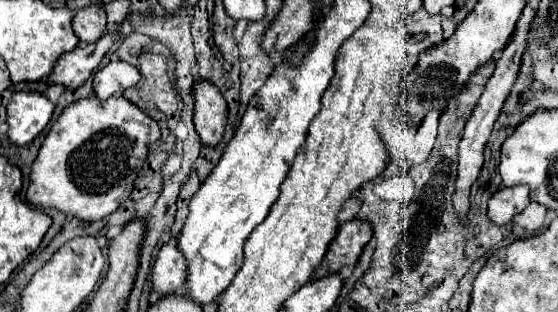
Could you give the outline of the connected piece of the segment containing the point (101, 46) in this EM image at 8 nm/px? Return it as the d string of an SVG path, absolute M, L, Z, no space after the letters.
M119 28L113 34L105 34L101 36L95 44L85 44L85 46L77 46L73 52L63 54L53 72L47 76L47 86L55 86L61 84L67 90L77 90L81 88L87 78L93 74L93 70L99 66L101 58L105 56L105 52L111 48L111 44L119 38Z

